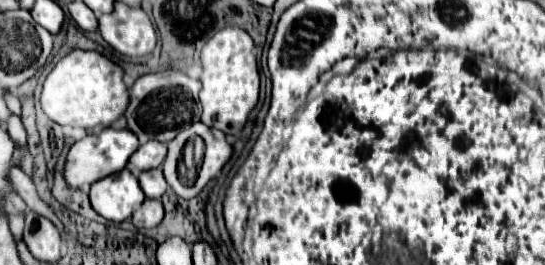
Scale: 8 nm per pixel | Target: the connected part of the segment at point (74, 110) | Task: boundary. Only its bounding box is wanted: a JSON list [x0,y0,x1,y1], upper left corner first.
[41,49,129,129]

